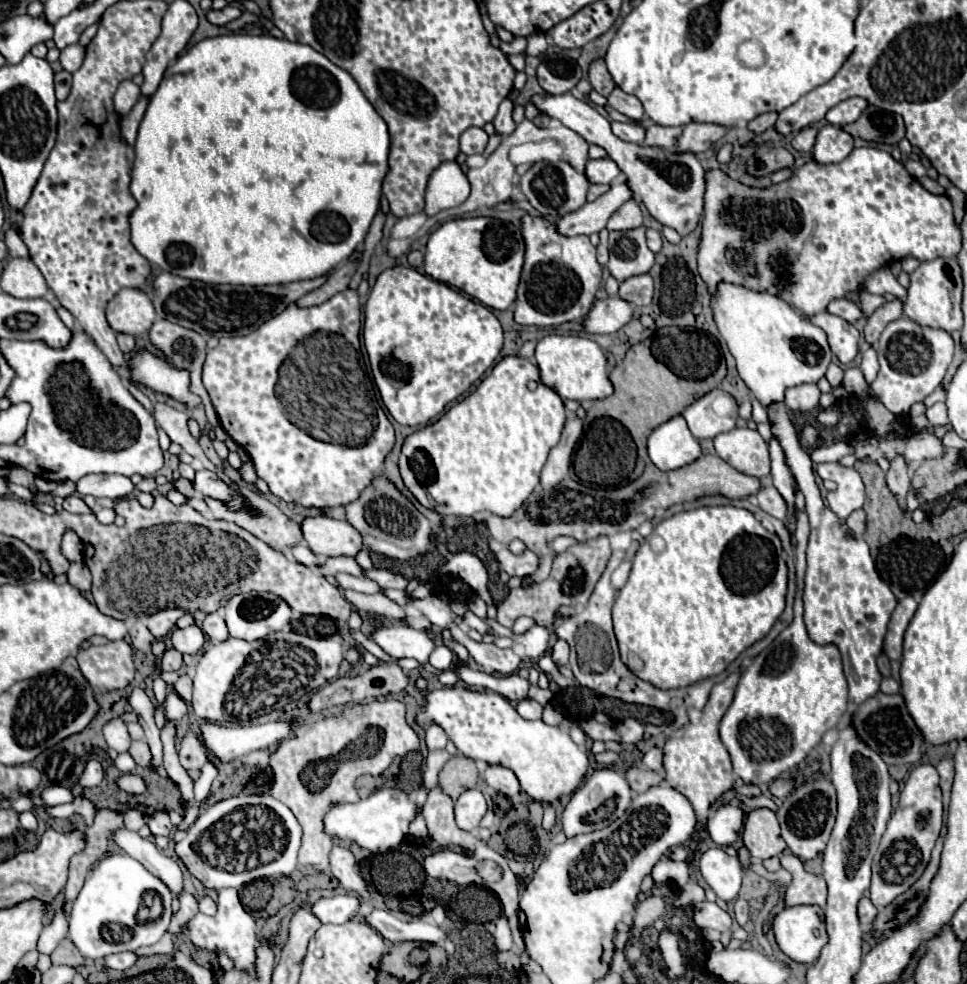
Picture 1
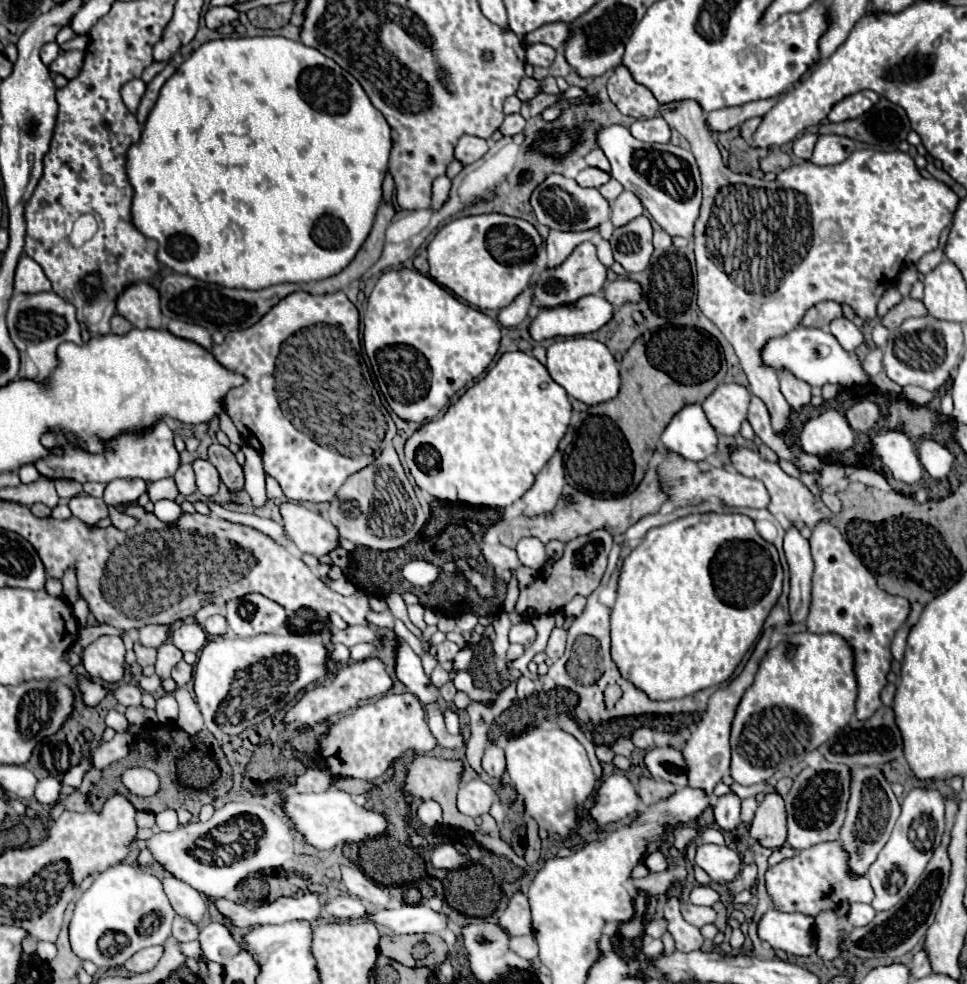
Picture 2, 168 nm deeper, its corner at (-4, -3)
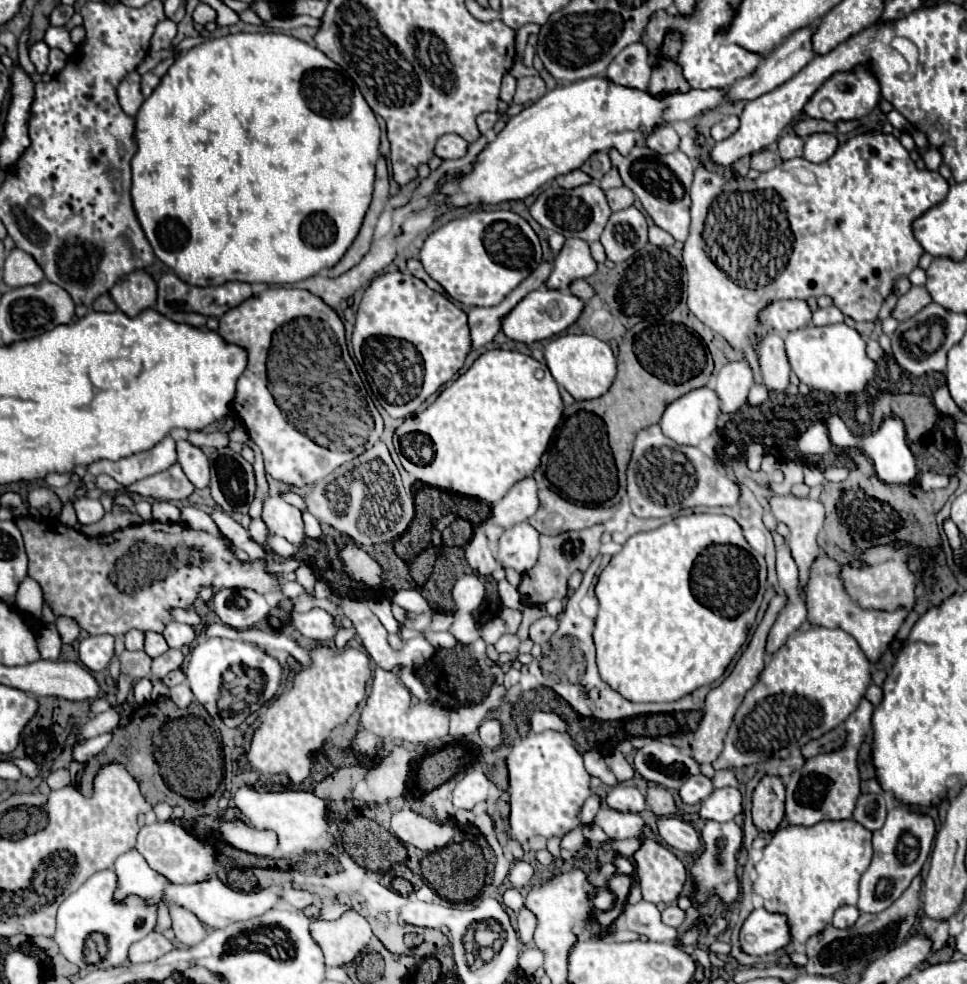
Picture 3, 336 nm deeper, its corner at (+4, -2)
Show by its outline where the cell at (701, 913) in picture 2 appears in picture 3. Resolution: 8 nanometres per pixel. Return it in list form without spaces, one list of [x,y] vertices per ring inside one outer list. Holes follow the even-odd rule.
[[[669,905],[665,911],[663,911],[663,923],[671,925],[671,927],[679,927],[681,923],[685,921],[685,911],[679,909],[679,905]]]

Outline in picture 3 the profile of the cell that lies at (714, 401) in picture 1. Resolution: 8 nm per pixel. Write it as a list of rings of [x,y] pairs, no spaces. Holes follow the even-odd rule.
[[[735,361],[725,365],[715,381],[711,383],[713,391],[719,395],[721,413],[735,413],[747,401],[747,393],[753,385],[753,371],[745,361]]]

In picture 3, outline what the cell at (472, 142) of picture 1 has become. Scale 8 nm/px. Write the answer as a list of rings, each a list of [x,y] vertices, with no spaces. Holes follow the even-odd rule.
[[[443,135],[435,145],[435,155],[441,159],[461,159],[467,153],[469,143],[459,135]]]

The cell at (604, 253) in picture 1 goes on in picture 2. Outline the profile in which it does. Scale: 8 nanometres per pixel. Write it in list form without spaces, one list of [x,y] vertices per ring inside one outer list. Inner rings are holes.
[[[551,174],[543,184],[539,184],[531,196],[531,206],[537,220],[551,230],[561,232],[583,232],[583,230],[599,230],[601,238],[609,240],[613,233],[611,224],[611,208],[609,202],[601,196],[597,188],[583,188],[575,180]]]

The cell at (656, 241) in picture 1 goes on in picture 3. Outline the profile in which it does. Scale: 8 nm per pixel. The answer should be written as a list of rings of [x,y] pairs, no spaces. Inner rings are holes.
[[[649,223],[649,241],[657,247],[669,247],[675,243],[675,239],[667,231],[659,229],[655,223]]]

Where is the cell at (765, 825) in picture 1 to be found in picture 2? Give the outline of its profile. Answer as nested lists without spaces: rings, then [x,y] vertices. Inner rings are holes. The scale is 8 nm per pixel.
[[[777,792],[767,794],[755,812],[755,818],[751,824],[751,838],[767,848],[783,846],[787,838],[785,818],[787,814],[785,814],[783,798]]]

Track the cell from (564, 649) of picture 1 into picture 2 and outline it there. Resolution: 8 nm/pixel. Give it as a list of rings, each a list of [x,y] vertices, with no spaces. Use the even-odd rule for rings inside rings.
[[[553,628],[551,636],[549,636],[549,642],[547,642],[547,648],[545,648],[545,654],[551,660],[557,660],[559,656],[563,656],[563,652],[565,652],[565,638],[567,638],[567,632],[563,628]]]

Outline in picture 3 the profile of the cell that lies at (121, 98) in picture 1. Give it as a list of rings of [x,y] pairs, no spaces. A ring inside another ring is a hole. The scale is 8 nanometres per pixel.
[[[131,71],[131,73],[121,81],[121,85],[119,85],[119,89],[117,89],[119,105],[121,105],[121,109],[123,109],[127,115],[131,115],[131,117],[135,117],[135,113],[139,111],[139,107],[141,107],[141,103],[143,103],[143,95],[141,95],[139,81],[141,81],[139,73],[137,73],[137,71]]]

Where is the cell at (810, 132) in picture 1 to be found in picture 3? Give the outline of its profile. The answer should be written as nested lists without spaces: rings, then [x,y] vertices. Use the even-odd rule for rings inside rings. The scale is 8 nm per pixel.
[[[787,133],[779,139],[779,155],[783,159],[793,159],[793,157],[803,157],[803,139],[795,133]]]

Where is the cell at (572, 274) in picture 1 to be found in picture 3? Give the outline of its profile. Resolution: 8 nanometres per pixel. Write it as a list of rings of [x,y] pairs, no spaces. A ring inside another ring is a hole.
[[[567,239],[559,255],[555,257],[553,271],[545,285],[547,289],[567,291],[567,287],[575,279],[591,277],[595,271],[597,271],[597,263],[589,253],[589,243],[583,239]]]

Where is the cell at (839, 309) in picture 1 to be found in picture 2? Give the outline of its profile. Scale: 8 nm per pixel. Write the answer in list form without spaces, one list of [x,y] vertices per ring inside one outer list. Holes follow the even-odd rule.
[[[819,302],[815,306],[811,306],[803,318],[801,318],[801,326],[811,326],[811,328],[827,328],[831,324],[831,320],[843,316],[841,306],[837,302]]]

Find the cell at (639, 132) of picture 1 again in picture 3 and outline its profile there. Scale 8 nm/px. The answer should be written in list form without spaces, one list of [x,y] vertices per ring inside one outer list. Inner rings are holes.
[[[663,123],[663,127],[655,127],[655,131],[651,131],[651,135],[647,135],[645,143],[653,151],[667,153],[667,151],[675,151],[677,149],[679,135],[671,129],[669,123]]]

